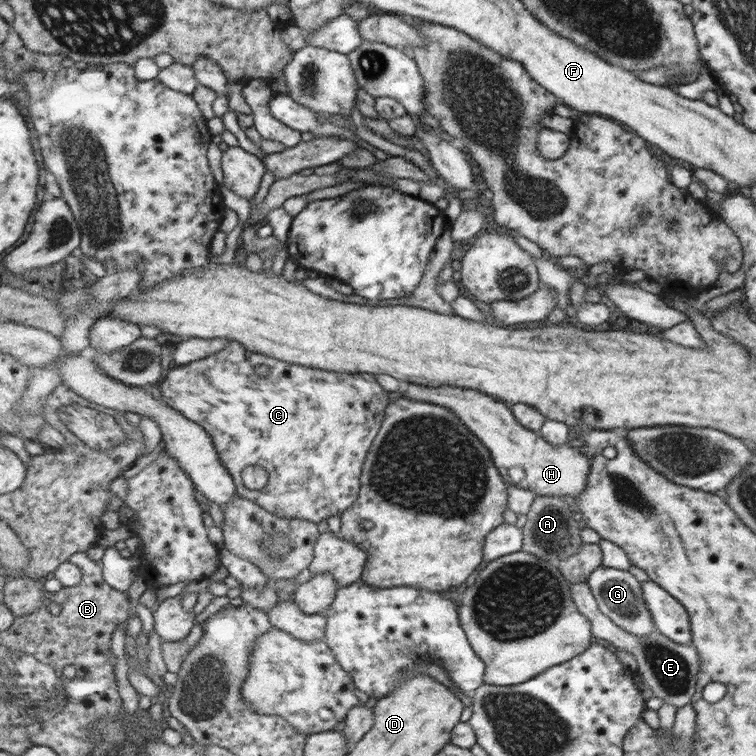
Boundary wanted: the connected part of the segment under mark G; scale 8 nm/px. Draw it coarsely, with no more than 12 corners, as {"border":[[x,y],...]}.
{"border":[[599,565],[585,581],[598,610],[636,637],[656,632],[639,582]]}

